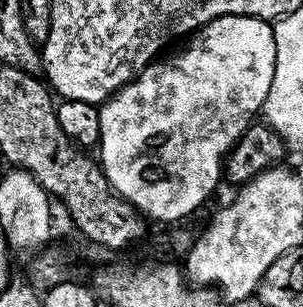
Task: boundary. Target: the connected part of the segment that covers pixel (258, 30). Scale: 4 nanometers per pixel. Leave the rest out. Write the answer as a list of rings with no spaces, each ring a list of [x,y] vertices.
[[[220,16],[217,20],[205,24],[188,42],[188,48],[182,49],[181,52],[176,52],[173,56],[165,55],[163,58],[157,58],[152,63],[147,64],[129,84],[123,84],[110,99],[99,105],[100,134],[102,149],[104,148],[104,160],[102,159],[104,176],[118,196],[121,196],[126,202],[130,202],[152,222],[155,220],[180,220],[207,202],[208,195],[219,184],[222,184],[225,157],[242,138],[242,134],[248,125],[257,119],[258,113],[263,109],[266,98],[270,94],[270,82],[274,82],[276,47],[274,46],[272,24],[269,21],[260,20],[256,16]]]

